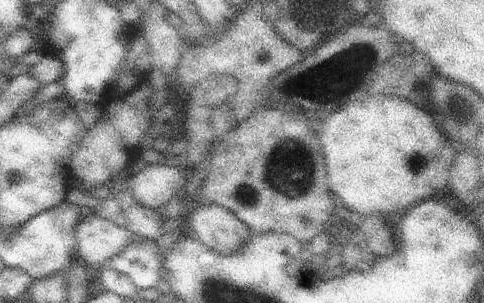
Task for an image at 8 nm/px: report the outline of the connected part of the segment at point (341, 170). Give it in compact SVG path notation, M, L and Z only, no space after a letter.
M365 94L361 100L351 100L335 112L319 116L317 122L319 142L323 148L323 158L327 166L327 184L337 204L345 206L349 212L357 216L367 214L393 214L405 212L419 200L429 200L437 190L449 186L449 172L455 162L455 144L445 140L435 128L433 118L419 110L413 102L397 98L397 96L369 96Z

